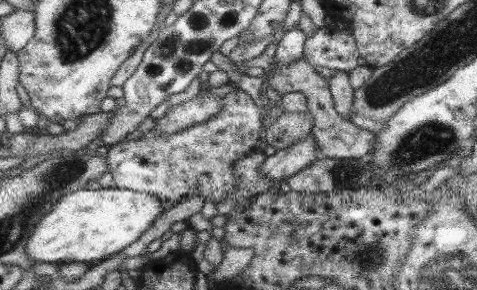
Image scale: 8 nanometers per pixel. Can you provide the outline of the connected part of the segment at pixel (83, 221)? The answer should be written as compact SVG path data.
M120 188L98 190L78 189L60 198L54 208L36 224L32 236L26 244L26 256L32 263L90 263L102 257L118 254L133 245L154 225L165 210L162 199L154 194Z

